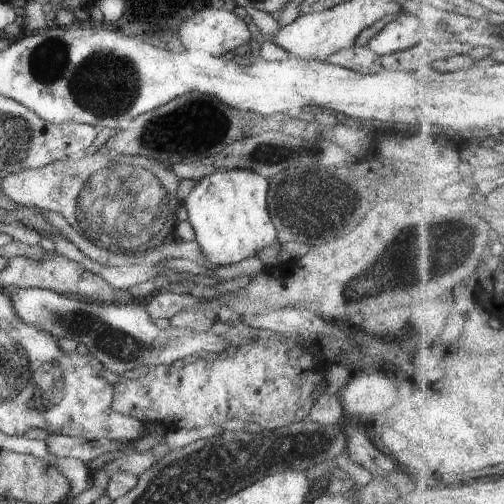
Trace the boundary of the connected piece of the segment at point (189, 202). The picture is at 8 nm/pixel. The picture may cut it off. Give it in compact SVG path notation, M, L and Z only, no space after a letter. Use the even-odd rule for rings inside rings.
M219 169L194 182L187 197L181 203L187 211L187 221L194 231L194 240L200 246L208 265L228 266L248 257L276 242L276 231L269 219L266 193L269 178L246 169Z

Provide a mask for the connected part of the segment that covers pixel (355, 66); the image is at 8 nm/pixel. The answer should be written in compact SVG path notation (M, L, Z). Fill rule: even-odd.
M354 45L350 48L339 50L321 61L360 73L361 75L374 74L382 70L379 55L370 52L366 47Z

